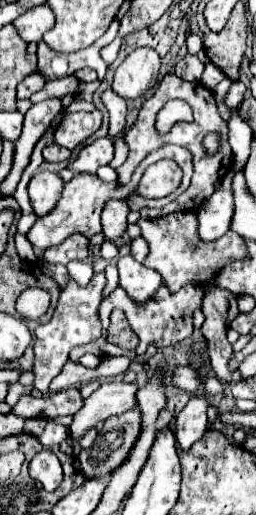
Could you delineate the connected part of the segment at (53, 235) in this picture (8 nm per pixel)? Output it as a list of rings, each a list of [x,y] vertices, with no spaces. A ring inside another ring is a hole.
[[[163,146],[163,148],[155,150],[155,152],[151,152],[151,154],[135,168],[135,172],[133,172],[133,176],[131,176],[131,182],[126,185],[119,184],[118,182],[103,182],[97,174],[81,172],[81,174],[77,174],[73,180],[69,180],[69,182],[65,184],[63,194],[61,194],[61,200],[57,202],[57,206],[55,206],[47,216],[35,220],[35,224],[33,224],[33,228],[29,230],[27,238],[29,238],[29,242],[31,242],[33,246],[37,246],[37,248],[41,248],[41,250],[51,248],[51,246],[57,246],[57,244],[61,244],[63,240],[67,240],[67,238],[73,236],[73,234],[83,234],[85,238],[91,238],[91,236],[99,234],[99,214],[101,214],[101,208],[107,204],[107,200],[127,198],[127,203],[131,211],[139,211],[141,208],[163,208],[165,202],[175,200],[181,192],[185,192],[185,190],[189,188],[191,176],[193,176],[193,156],[191,156],[189,150],[185,150],[185,148],[181,148],[181,146]],[[165,158],[177,162],[177,166],[183,170],[183,180],[181,180],[179,188],[173,190],[173,192],[171,192],[169,196],[165,196],[165,198],[147,199],[135,196],[133,190],[135,190],[139,178],[143,176],[145,168],[147,168],[149,164],[155,164],[155,162],[159,162],[159,160],[165,160]]]

